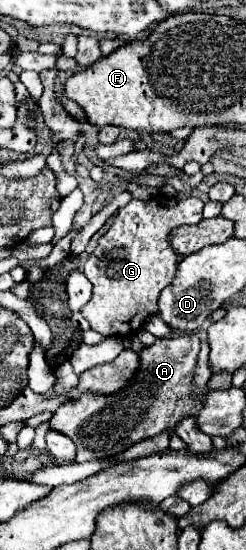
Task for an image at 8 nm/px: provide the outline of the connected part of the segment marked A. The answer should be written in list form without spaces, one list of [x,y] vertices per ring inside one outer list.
[[[195,333],[157,339],[155,345],[139,351],[139,369],[133,381],[125,389],[121,389],[121,393],[113,393],[113,395],[83,393],[77,401],[65,401],[65,405],[59,405],[59,409],[53,413],[51,429],[65,433],[77,443],[77,463],[111,457],[115,453],[129,449],[141,439],[157,437],[161,431],[175,427],[183,417],[197,415],[197,409],[205,403],[207,393],[193,397],[193,389],[195,389],[193,373],[197,367],[197,355],[199,355],[199,337]]]

